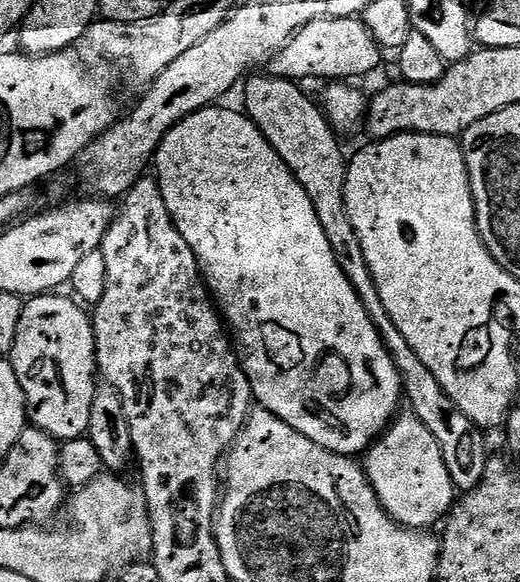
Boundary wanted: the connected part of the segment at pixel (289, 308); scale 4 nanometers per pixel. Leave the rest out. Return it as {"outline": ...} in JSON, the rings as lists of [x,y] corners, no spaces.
{"outline":[[[222,105],[206,106],[205,109],[189,115],[181,120],[163,137],[159,150],[153,159],[153,170],[161,188],[161,196],[165,196],[165,208],[169,208],[169,216],[185,236],[185,244],[193,248],[193,256],[199,262],[199,270],[207,283],[211,297],[215,299],[216,307],[234,341],[237,343],[239,363],[243,366],[245,376],[251,385],[252,399],[262,409],[273,412],[289,428],[301,432],[313,444],[325,448],[334,454],[359,456],[371,449],[372,443],[378,441],[384,431],[391,425],[393,419],[400,413],[403,381],[397,372],[397,364],[393,364],[393,356],[385,348],[373,320],[369,320],[369,312],[365,312],[365,304],[361,304],[361,296],[349,284],[345,272],[341,272],[341,264],[337,264],[337,256],[333,256],[333,248],[329,248],[329,239],[317,221],[317,212],[313,209],[313,200],[305,193],[305,188],[289,172],[285,160],[277,156],[273,144],[265,140],[263,133],[247,117],[246,113],[235,110],[222,110]]]}

